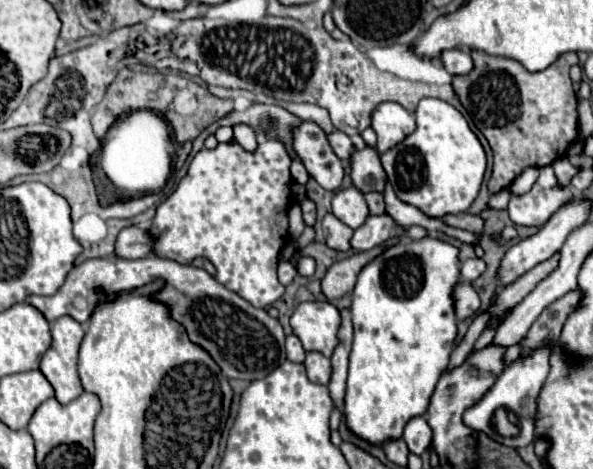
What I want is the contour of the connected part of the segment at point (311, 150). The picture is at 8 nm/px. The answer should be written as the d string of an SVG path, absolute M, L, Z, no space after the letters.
M304 121L294 133L294 151L306 165L310 177L326 191L338 191L344 179L342 161L332 151L326 133L310 121Z

